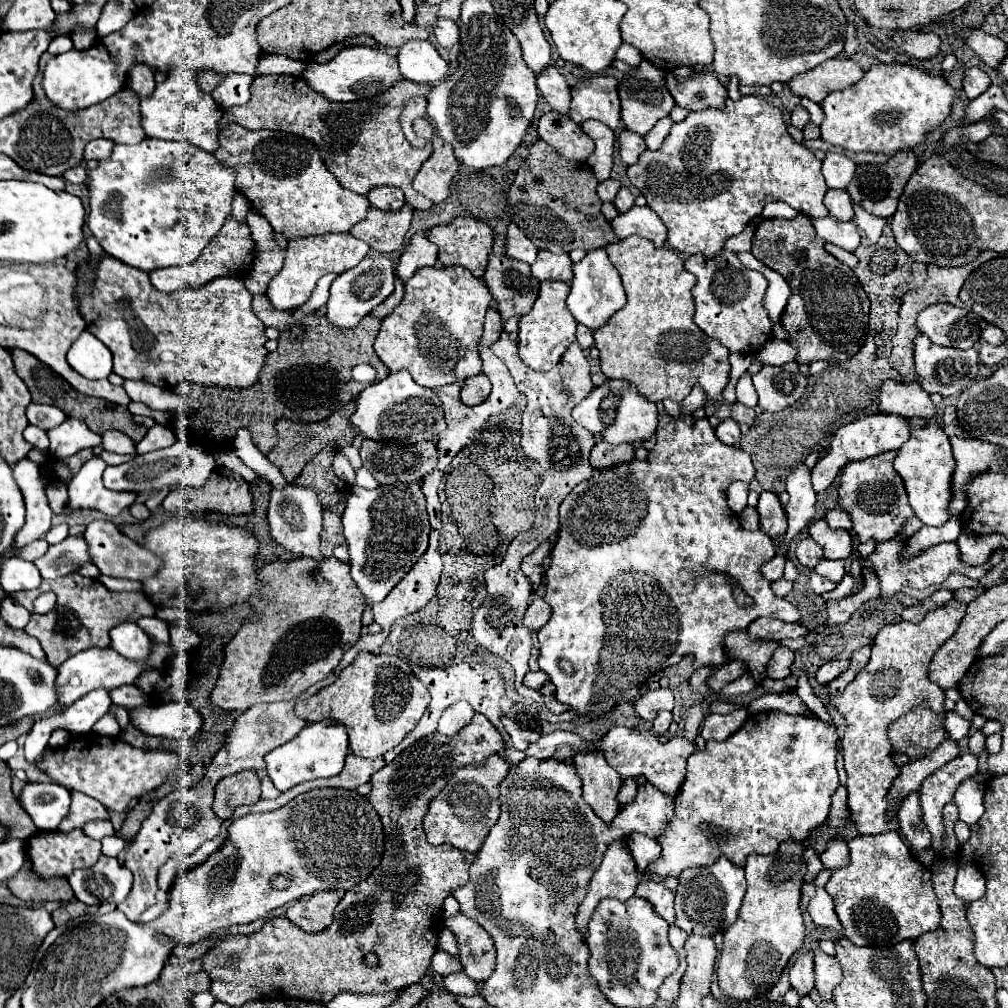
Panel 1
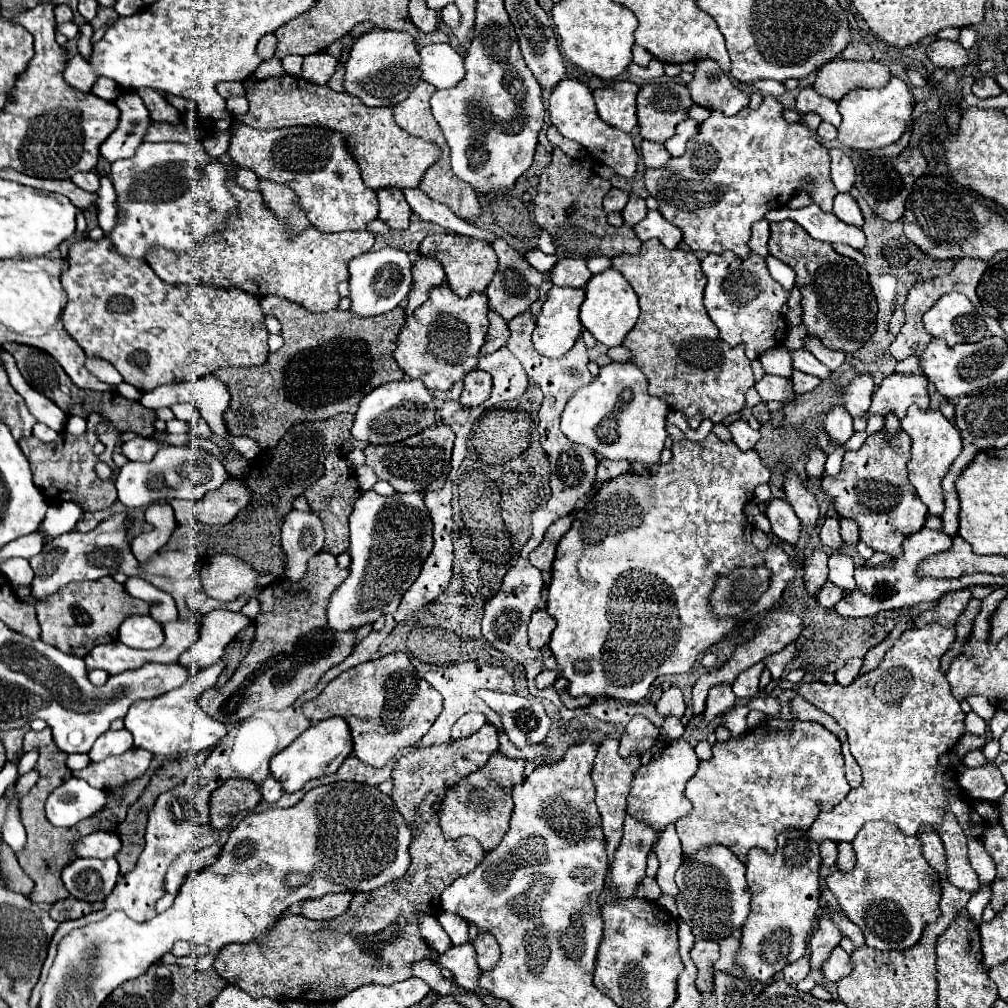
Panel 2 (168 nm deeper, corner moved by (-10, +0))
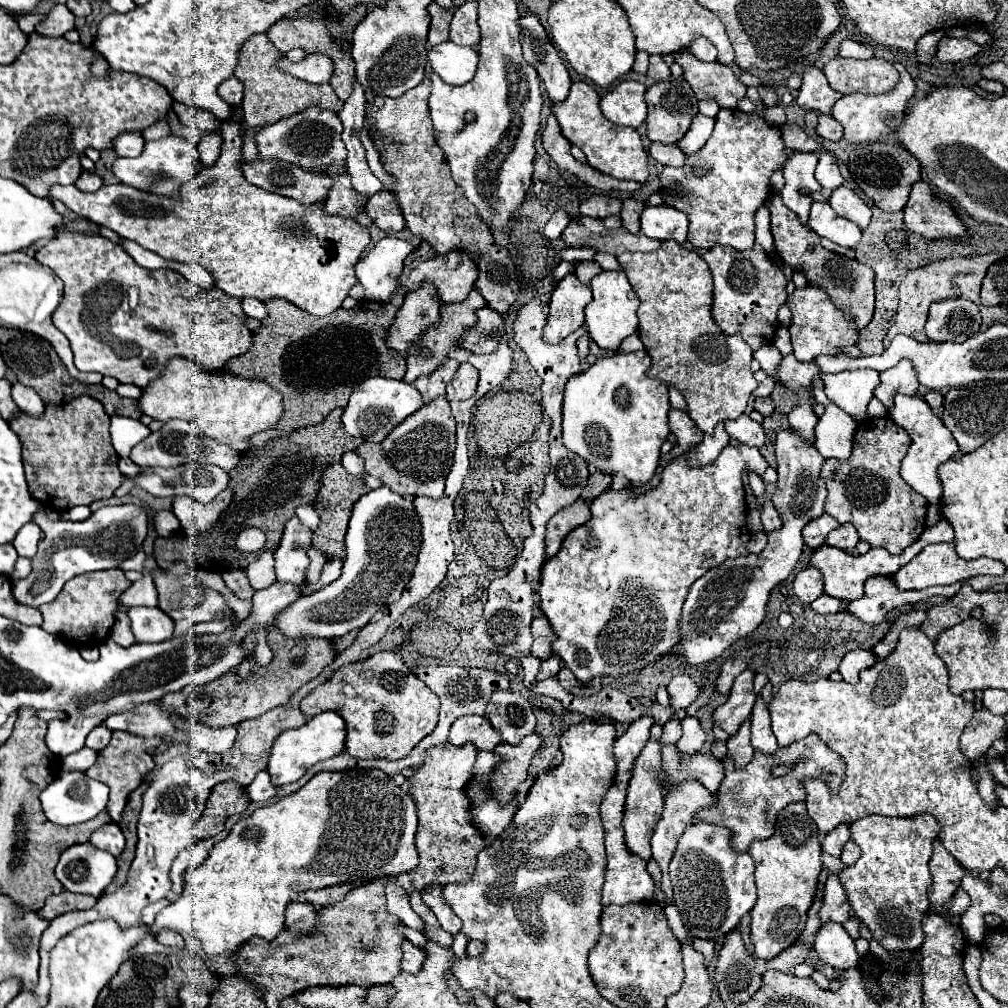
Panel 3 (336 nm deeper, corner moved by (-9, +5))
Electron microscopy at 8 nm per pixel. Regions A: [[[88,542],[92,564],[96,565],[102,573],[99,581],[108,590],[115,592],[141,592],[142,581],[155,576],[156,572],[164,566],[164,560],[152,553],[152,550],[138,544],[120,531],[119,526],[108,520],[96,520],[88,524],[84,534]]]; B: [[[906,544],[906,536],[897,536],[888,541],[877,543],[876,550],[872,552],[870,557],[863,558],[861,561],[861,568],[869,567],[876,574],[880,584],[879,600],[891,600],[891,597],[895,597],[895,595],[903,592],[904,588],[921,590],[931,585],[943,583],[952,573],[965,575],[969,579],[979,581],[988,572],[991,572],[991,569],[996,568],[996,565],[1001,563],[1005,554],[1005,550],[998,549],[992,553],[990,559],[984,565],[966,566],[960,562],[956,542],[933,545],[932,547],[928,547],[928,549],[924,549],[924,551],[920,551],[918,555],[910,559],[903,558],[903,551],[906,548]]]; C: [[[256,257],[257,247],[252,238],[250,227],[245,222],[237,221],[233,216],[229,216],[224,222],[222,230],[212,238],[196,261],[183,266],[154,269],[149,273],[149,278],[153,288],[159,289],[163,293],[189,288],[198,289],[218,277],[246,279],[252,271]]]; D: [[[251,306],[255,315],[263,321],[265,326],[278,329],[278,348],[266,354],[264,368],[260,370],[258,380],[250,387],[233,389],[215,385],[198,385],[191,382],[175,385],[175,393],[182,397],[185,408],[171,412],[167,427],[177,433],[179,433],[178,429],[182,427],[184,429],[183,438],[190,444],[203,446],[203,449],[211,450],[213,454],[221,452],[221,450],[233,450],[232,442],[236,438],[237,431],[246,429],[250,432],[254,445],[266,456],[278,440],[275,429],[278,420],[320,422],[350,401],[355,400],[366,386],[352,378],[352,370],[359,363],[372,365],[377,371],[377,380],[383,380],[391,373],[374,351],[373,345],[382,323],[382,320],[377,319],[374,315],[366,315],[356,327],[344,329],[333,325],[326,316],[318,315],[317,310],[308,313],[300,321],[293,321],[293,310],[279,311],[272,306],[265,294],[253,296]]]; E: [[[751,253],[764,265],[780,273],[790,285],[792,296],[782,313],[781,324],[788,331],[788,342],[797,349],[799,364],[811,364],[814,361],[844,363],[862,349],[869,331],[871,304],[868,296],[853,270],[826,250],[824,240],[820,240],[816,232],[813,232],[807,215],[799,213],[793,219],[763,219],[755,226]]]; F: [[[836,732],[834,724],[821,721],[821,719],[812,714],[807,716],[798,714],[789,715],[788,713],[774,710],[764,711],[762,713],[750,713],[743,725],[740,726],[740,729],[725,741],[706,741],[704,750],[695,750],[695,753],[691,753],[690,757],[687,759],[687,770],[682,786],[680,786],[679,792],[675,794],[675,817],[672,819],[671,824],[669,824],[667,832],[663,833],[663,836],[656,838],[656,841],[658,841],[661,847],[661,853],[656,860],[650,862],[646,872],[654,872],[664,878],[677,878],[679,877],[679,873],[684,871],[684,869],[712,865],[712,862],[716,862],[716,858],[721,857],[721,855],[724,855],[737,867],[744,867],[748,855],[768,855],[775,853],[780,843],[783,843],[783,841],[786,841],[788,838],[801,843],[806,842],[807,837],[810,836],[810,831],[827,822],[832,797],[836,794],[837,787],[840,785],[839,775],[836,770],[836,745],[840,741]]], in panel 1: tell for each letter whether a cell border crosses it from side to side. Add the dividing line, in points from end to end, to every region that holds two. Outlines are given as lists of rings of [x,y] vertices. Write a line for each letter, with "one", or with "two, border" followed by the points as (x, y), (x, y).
A: two, border (101, 575), (104, 574), (140, 582)
B: one
C: one
D: one
E: one
F: one

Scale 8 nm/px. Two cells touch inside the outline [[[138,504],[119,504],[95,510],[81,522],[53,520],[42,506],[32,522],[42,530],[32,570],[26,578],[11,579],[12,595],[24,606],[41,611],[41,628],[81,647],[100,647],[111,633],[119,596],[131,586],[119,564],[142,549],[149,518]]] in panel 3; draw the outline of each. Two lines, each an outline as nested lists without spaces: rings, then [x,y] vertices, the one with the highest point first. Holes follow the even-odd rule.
[[[119,504],[95,510],[81,522],[53,520],[42,506],[33,514],[32,522],[42,530],[37,553],[32,558],[32,570],[26,578],[11,579],[12,595],[24,606],[39,609],[60,595],[63,585],[74,576],[119,567],[124,560],[138,554],[147,536],[149,518],[138,504]]]
[[[118,567],[74,576],[63,585],[60,595],[53,602],[42,604],[39,608],[42,616],[41,628],[73,644],[77,649],[100,647],[111,633],[119,596],[131,584]]]

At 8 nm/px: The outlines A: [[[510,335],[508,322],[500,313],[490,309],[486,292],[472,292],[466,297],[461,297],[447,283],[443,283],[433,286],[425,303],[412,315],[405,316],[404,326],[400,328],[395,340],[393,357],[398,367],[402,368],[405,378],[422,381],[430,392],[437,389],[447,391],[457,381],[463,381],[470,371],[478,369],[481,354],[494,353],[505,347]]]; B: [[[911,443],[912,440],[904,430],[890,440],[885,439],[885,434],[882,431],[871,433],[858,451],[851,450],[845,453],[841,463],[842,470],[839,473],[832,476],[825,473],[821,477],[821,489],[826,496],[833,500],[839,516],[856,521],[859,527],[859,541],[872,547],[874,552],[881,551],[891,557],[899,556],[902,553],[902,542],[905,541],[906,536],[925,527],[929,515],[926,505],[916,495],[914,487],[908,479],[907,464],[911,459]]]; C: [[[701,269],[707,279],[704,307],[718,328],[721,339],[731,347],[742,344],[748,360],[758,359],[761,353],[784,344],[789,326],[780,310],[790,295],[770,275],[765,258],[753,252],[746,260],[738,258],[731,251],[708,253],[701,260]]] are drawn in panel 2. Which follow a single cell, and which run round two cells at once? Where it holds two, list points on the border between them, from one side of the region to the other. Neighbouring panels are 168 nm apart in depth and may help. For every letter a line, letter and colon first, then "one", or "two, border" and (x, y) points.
A: two, border (490, 309), (487, 312), (488, 325), (484, 336), (485, 339), (480, 349), (481, 353)
B: one
C: one

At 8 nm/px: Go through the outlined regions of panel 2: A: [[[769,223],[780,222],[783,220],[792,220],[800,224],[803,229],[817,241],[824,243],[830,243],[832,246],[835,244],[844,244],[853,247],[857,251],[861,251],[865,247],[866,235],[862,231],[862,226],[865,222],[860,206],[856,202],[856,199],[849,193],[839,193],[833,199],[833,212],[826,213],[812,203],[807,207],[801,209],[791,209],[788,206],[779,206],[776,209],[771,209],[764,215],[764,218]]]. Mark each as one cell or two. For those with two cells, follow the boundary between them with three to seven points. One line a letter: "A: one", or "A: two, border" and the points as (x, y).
A: two, border (832, 212), (845, 222), (860, 227)

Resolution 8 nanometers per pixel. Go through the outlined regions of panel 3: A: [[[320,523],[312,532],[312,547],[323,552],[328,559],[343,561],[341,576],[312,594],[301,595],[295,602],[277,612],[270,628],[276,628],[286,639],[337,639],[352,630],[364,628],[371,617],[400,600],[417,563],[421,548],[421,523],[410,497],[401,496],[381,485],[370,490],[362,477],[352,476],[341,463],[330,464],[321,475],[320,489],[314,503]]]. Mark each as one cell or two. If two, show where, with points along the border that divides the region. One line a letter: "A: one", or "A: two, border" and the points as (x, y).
A: two, border (370, 491), (367, 491), (352, 506), (344, 534), (345, 553), (343, 560)

